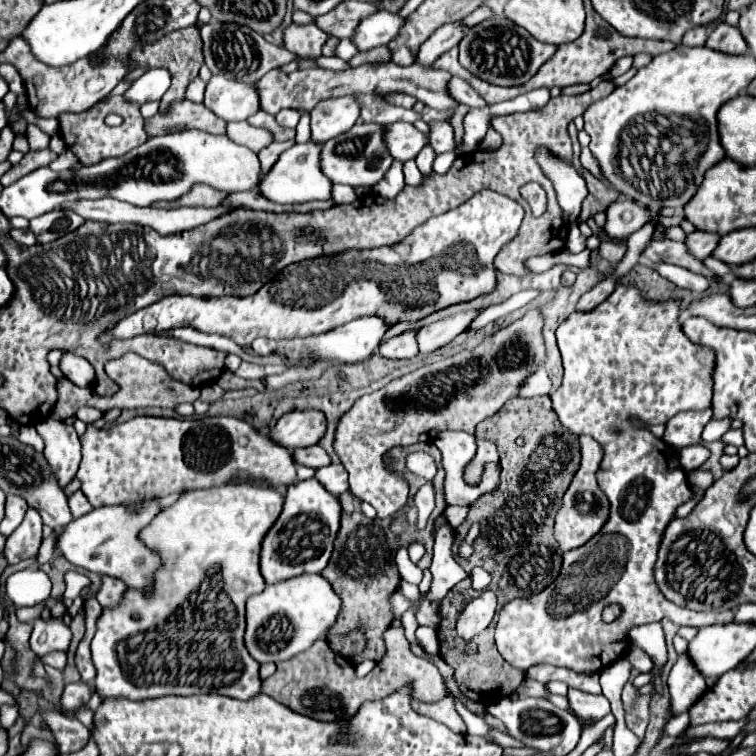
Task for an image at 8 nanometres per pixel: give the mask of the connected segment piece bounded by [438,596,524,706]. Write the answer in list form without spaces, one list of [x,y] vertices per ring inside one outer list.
[[[450,596],[446,598],[446,602],[440,606],[440,616],[442,616],[442,622],[440,622],[440,628],[438,628],[438,638],[440,638],[440,656],[456,670],[454,672],[454,680],[460,688],[460,692],[468,698],[468,700],[474,700],[474,702],[480,702],[480,704],[490,704],[492,698],[506,698],[506,696],[512,696],[514,690],[522,684],[524,680],[524,672],[506,664],[504,658],[498,654],[496,646],[494,646],[494,632],[492,632],[492,626],[482,632],[480,636],[472,638],[472,640],[462,640],[456,636],[456,630],[454,630],[454,622],[456,622],[456,606],[450,604]]]

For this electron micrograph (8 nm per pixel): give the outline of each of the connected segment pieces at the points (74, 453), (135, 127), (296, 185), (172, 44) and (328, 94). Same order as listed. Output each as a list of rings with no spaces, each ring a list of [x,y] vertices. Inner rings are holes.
[[[46,418],[36,426],[38,434],[44,438],[44,458],[56,476],[60,488],[66,488],[78,472],[80,464],[80,438],[72,424]]]
[[[114,96],[114,98],[108,98],[104,102],[98,102],[96,106],[92,106],[86,112],[80,112],[80,114],[60,114],[58,122],[60,122],[60,136],[64,138],[66,146],[80,158],[80,162],[84,166],[96,164],[108,156],[122,156],[128,150],[132,150],[148,140],[148,136],[144,132],[144,118],[140,114],[140,106],[126,102],[124,96]],[[108,114],[122,116],[124,124],[120,124],[116,128],[108,126],[104,122],[104,118]]]
[[[314,142],[294,144],[290,150],[282,152],[278,162],[272,166],[272,170],[268,170],[262,176],[262,182],[258,184],[258,192],[266,200],[278,202],[278,204],[300,204],[300,202],[308,202],[308,200],[330,198],[332,182],[320,172],[318,154],[320,154],[320,144],[316,144],[316,146],[314,146]]]
[[[198,26],[174,30],[174,32],[162,36],[160,40],[152,42],[152,44],[138,44],[128,54],[128,68],[130,70],[136,70],[136,68],[144,68],[144,70],[166,68],[172,74],[172,84],[170,84],[168,92],[164,94],[164,98],[160,102],[160,110],[166,110],[166,106],[170,106],[170,102],[174,102],[174,100],[186,98],[186,88],[198,76],[202,64],[204,64],[204,60],[202,60],[202,38],[200,38]]]
[[[380,64],[380,66],[358,66],[346,72],[332,72],[322,68],[298,70],[292,74],[284,74],[280,70],[270,70],[264,78],[256,82],[260,92],[260,106],[268,114],[276,114],[282,108],[292,108],[300,112],[310,112],[318,102],[326,98],[340,98],[350,94],[352,90],[366,90],[366,94],[388,94],[388,92],[408,92],[436,110],[456,110],[458,102],[450,98],[450,90],[446,90],[452,74],[446,70],[434,70],[424,66],[396,66],[396,64]]]

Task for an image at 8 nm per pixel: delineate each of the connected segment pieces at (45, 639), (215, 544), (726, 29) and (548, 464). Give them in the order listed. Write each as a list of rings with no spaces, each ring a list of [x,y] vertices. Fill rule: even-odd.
[[[60,616],[36,618],[30,637],[30,647],[38,656],[46,656],[54,650],[66,650],[70,644],[72,632]]]
[[[232,484],[232,486],[210,488],[210,490],[190,490],[190,492],[182,492],[180,498],[172,506],[160,510],[158,516],[148,526],[144,526],[140,530],[140,534],[138,534],[140,542],[144,542],[150,550],[154,550],[160,556],[162,566],[158,566],[158,570],[154,572],[152,592],[148,592],[148,588],[142,588],[142,590],[126,588],[126,592],[122,594],[122,600],[116,606],[102,608],[102,614],[96,622],[96,636],[92,640],[92,662],[96,668],[94,684],[102,698],[110,698],[110,696],[118,698],[120,696],[120,698],[128,698],[128,700],[146,700],[146,698],[160,698],[160,696],[170,696],[170,694],[190,696],[190,694],[216,692],[222,696],[246,700],[260,692],[260,678],[258,678],[260,664],[244,648],[244,626],[246,626],[244,604],[246,604],[248,596],[260,594],[266,588],[266,582],[258,570],[258,554],[260,554],[260,544],[262,544],[264,534],[270,530],[270,526],[274,524],[274,520],[278,518],[280,510],[282,510],[282,500],[284,500],[284,494],[280,490],[254,486],[254,484],[238,484],[238,486]]]
[[[726,22],[718,24],[712,30],[712,34],[706,40],[706,46],[712,48],[712,50],[724,52],[724,54],[732,54],[732,56],[746,54],[746,50],[748,50],[748,46],[746,46],[740,30],[734,28],[734,26],[728,26]]]
[[[548,396],[512,398],[498,414],[476,426],[476,438],[496,444],[502,470],[498,490],[470,504],[466,520],[454,530],[454,546],[458,546],[470,526],[480,522],[474,554],[470,560],[460,560],[460,564],[464,570],[484,566],[492,574],[492,590],[498,602],[538,594],[556,580],[562,566],[552,526],[560,500],[580,464],[578,438],[558,422]],[[518,436],[524,438],[524,446],[514,442]]]

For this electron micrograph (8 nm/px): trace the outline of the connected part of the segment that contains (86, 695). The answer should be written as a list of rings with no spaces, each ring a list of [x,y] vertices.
[[[76,682],[76,684],[68,684],[64,688],[64,694],[60,698],[60,710],[62,712],[72,712],[76,708],[80,708],[82,704],[86,704],[90,700],[90,686],[86,682]]]

